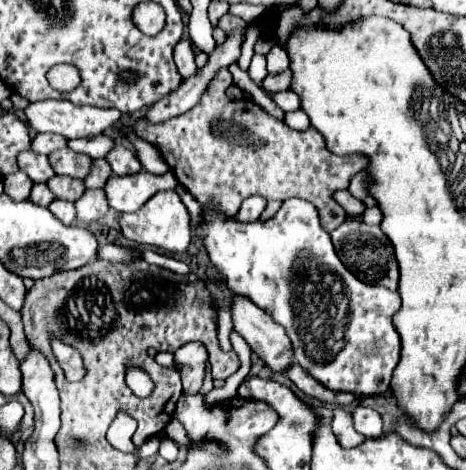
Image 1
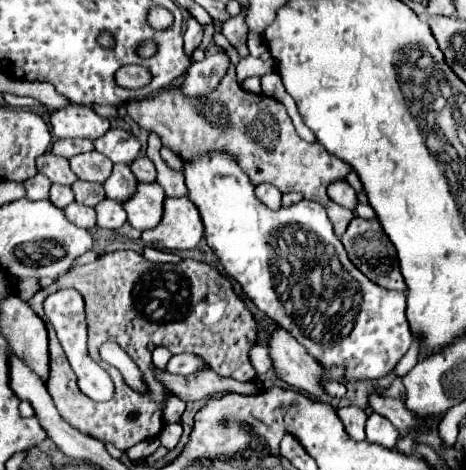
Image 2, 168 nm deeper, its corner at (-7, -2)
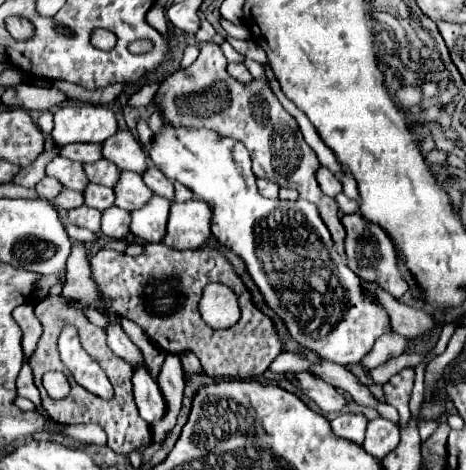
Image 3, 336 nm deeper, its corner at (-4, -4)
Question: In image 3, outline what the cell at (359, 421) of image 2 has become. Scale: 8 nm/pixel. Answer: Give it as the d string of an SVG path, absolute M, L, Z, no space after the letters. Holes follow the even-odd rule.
M339 414L331 420L331 428L339 438L351 440L355 444L363 444L367 418L363 414Z

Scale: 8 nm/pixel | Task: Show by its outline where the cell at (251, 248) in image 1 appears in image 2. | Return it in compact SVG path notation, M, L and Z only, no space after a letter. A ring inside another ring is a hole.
M214 152L214 154L202 154L198 156L196 160L190 160L190 162L184 162L184 178L186 178L186 186L188 186L188 198L196 204L200 216L202 216L202 222L204 222L204 236L206 236L206 242L208 246L214 250L214 254L218 256L220 264L224 266L224 270L228 272L228 276L232 280L236 280L244 294L258 306L258 310L262 310L266 316L270 316L276 324L280 324L282 328L286 328L304 348L306 352L316 358L318 364L324 364L324 368L334 368L334 366L342 366L346 370L344 374L344 380L358 380L358 382L364 382L364 380L380 380L380 378L386 378L394 368L396 364L400 362L400 358L406 354L406 350L410 348L412 344L412 334L410 334L410 326L406 322L406 316L404 316L404 310L406 310L406 296L404 292L396 292L396 290L386 290L378 284L374 284L372 280L368 280L346 256L346 250L342 246L342 242L336 238L336 234L332 232L332 224L326 216L326 210L318 204L318 202L310 202L310 200L300 200L298 204L290 206L290 208L280 208L276 212L268 210L264 204L258 202L258 198L254 196L254 186L252 182L248 180L248 176L244 172L240 172L240 166L236 164L236 160L224 152Z

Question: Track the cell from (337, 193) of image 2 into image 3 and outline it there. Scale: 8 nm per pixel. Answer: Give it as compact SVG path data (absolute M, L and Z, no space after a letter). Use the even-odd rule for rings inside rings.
M319 166L319 168L317 168L317 182L319 182L319 188L321 188L327 196L331 196L331 198L335 198L335 196L341 192L341 182L339 182L339 178L337 178L333 172L329 172L325 166Z

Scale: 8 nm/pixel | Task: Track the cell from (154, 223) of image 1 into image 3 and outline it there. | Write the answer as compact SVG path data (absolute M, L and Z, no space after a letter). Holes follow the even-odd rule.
M201 200L173 202L163 244L175 250L201 248L211 236L211 210Z

